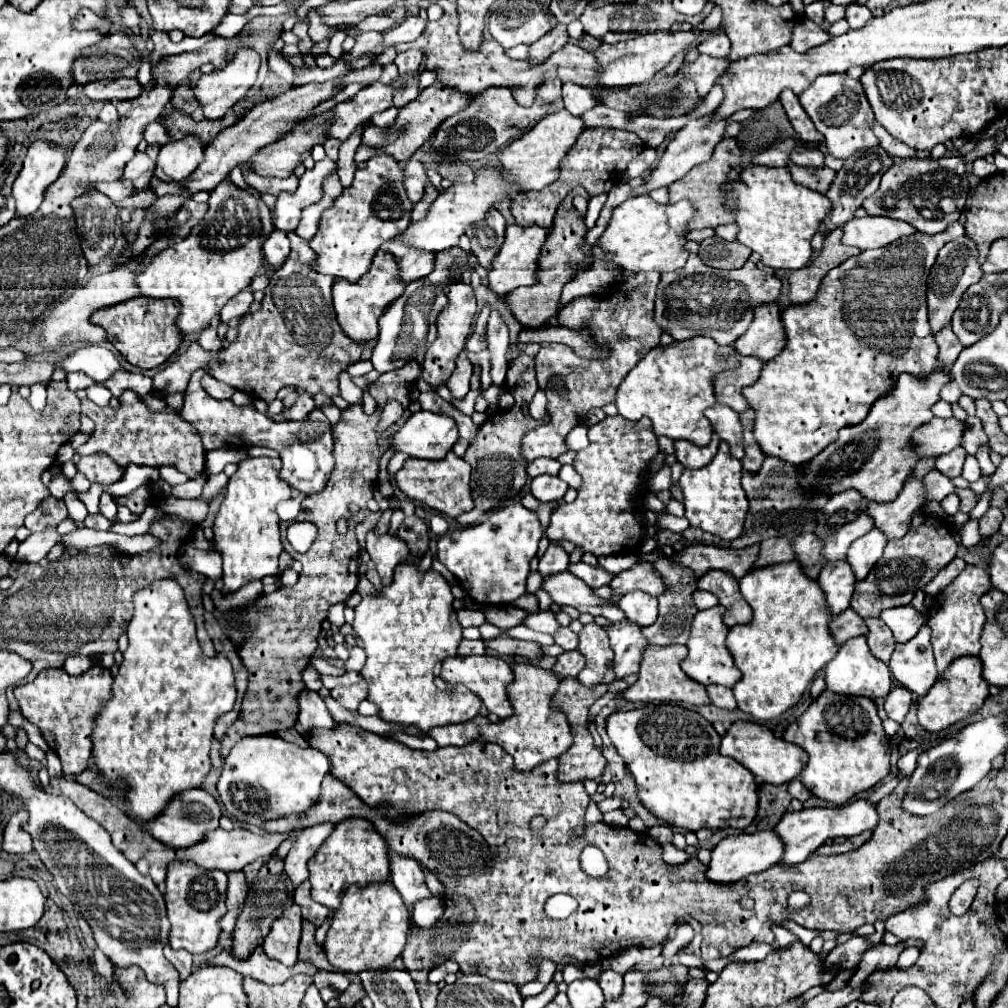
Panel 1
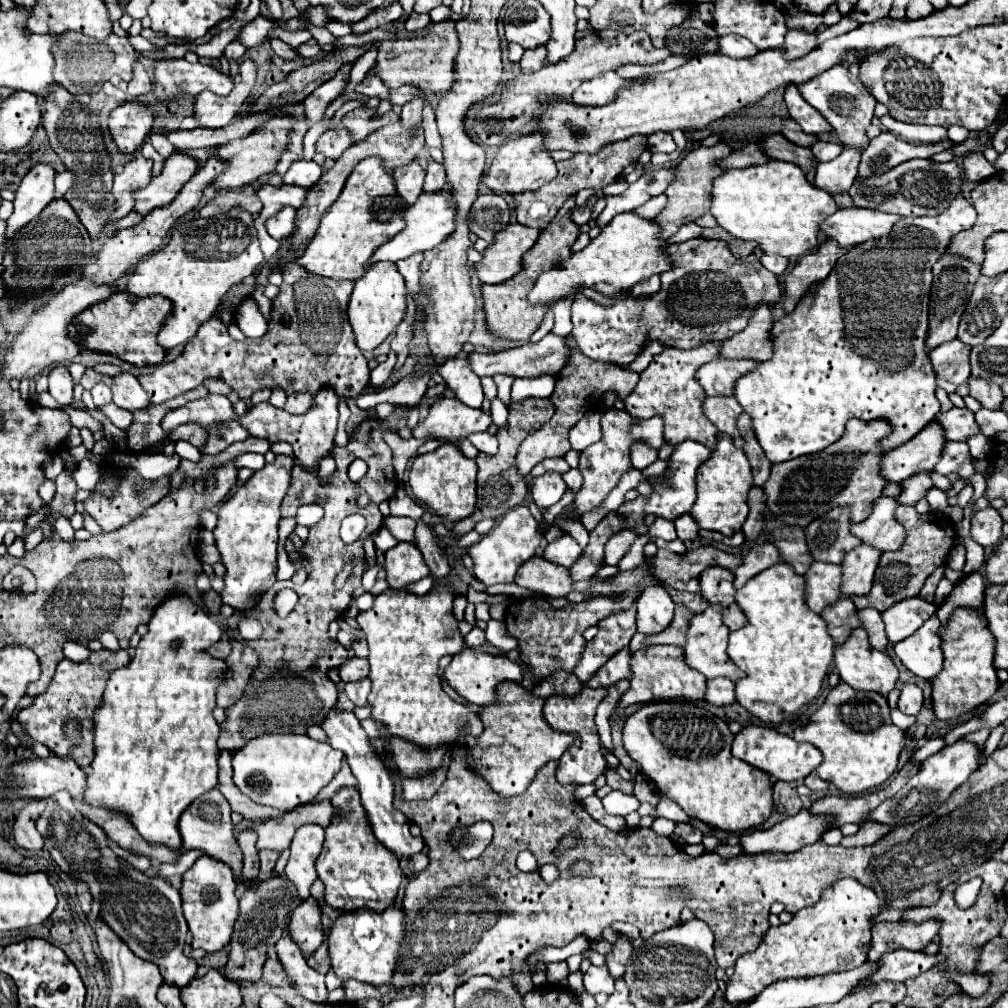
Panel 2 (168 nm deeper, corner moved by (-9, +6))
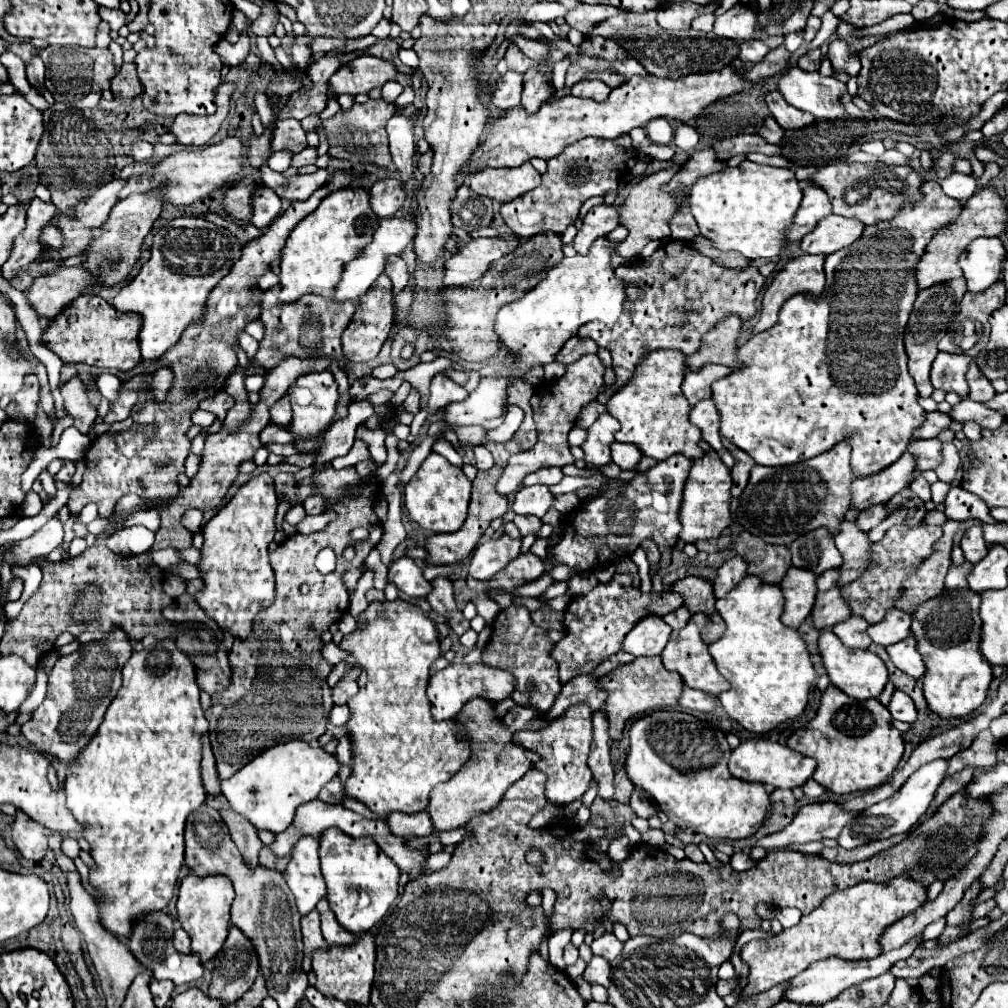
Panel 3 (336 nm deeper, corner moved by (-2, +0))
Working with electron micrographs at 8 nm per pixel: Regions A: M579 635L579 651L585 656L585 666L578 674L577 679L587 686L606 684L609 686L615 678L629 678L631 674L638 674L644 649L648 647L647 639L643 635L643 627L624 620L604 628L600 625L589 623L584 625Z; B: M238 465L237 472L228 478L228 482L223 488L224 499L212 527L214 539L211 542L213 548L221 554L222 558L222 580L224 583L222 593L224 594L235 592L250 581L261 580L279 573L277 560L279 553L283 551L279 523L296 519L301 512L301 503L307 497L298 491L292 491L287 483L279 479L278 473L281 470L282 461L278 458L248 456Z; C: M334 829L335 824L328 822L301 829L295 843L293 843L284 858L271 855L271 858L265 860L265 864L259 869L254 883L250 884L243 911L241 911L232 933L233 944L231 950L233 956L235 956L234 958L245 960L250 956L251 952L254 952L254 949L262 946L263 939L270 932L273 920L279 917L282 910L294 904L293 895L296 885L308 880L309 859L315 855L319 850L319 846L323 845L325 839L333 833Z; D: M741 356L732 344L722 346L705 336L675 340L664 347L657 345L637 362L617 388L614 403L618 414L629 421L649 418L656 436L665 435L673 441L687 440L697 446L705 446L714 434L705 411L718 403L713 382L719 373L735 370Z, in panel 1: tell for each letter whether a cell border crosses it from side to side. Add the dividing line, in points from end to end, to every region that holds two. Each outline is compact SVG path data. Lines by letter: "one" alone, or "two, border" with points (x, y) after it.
A: two, border (606, 628), (610, 648), (613, 651), (611, 669), (616, 677)
B: two, border (293, 491), (288, 499), (281, 500), (274, 509), (282, 520)
C: two, border (284, 858), (283, 870), (295, 885)
D: one

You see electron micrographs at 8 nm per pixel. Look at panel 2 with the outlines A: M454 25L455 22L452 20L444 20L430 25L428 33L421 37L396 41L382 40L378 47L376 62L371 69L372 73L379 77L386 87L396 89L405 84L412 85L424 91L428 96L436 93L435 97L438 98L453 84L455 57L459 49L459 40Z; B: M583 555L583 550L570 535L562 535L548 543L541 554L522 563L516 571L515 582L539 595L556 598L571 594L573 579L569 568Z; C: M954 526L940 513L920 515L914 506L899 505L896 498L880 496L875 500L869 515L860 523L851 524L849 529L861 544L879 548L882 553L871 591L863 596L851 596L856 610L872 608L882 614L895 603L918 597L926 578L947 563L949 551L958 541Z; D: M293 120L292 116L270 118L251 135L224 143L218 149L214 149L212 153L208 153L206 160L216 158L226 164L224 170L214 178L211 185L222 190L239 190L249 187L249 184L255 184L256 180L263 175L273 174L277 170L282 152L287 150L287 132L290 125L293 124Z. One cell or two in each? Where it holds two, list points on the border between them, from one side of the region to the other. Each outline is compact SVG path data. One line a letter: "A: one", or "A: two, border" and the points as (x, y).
A: one
B: two, border (540, 554), (549, 561), (568, 568)
C: two, border (899, 505), (894, 510), (894, 517), (903, 526), (905, 538), (896, 550), (882, 554)
D: one

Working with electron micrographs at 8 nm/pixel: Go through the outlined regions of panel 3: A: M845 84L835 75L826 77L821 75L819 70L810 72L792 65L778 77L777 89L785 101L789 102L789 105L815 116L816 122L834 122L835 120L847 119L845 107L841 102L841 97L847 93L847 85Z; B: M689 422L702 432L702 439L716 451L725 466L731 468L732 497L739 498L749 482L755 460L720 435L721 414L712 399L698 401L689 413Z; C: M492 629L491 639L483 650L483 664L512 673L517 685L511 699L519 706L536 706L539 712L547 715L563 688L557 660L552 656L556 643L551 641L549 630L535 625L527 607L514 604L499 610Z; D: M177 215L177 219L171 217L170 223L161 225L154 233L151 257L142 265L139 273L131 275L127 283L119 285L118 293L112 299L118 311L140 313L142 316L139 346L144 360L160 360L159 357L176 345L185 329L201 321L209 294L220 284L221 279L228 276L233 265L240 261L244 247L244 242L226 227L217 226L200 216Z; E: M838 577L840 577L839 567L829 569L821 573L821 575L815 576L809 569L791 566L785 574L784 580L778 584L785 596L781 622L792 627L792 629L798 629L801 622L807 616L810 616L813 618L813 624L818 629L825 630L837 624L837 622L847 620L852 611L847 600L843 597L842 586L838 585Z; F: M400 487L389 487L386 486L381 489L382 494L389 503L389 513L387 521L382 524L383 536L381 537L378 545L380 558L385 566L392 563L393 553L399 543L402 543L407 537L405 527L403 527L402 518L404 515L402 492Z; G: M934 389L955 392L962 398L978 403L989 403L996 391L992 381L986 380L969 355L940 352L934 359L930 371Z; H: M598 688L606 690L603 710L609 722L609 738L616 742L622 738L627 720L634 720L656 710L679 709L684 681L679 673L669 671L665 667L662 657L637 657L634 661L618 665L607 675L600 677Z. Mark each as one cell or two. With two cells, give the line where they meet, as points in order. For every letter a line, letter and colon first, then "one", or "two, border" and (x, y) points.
A: one
B: two, border (722, 438), (723, 446), (733, 457), (734, 463), (732, 468)
C: one
D: one
E: two, border (817, 576), (816, 597), (810, 615)
F: one
G: two, border (973, 362), (968, 366), (965, 374), (968, 386), (967, 396)
H: one

